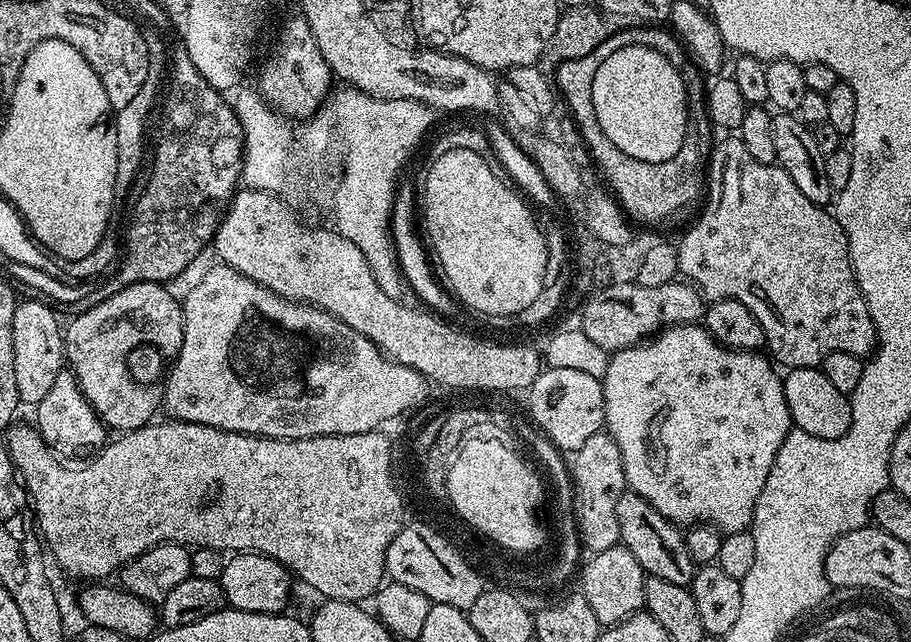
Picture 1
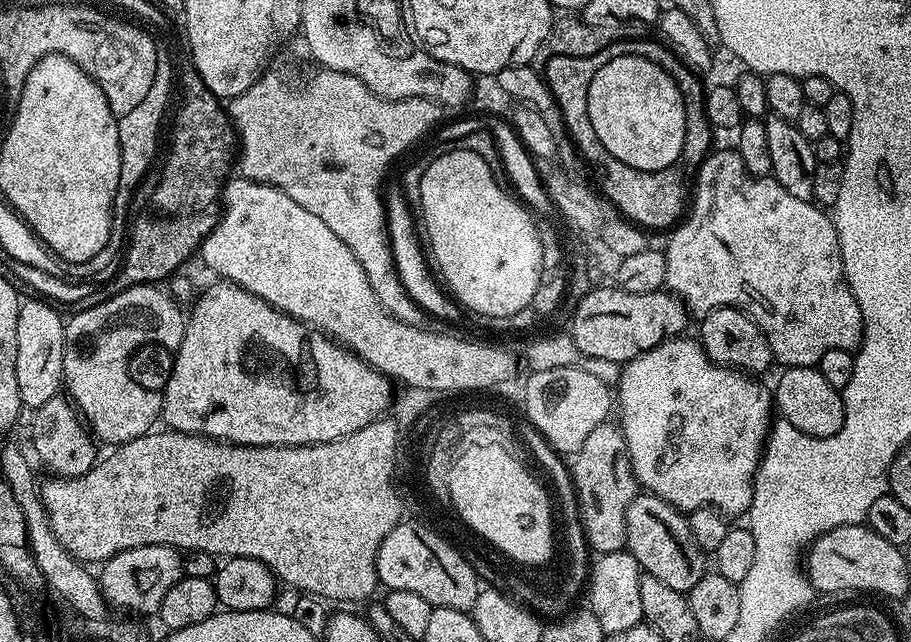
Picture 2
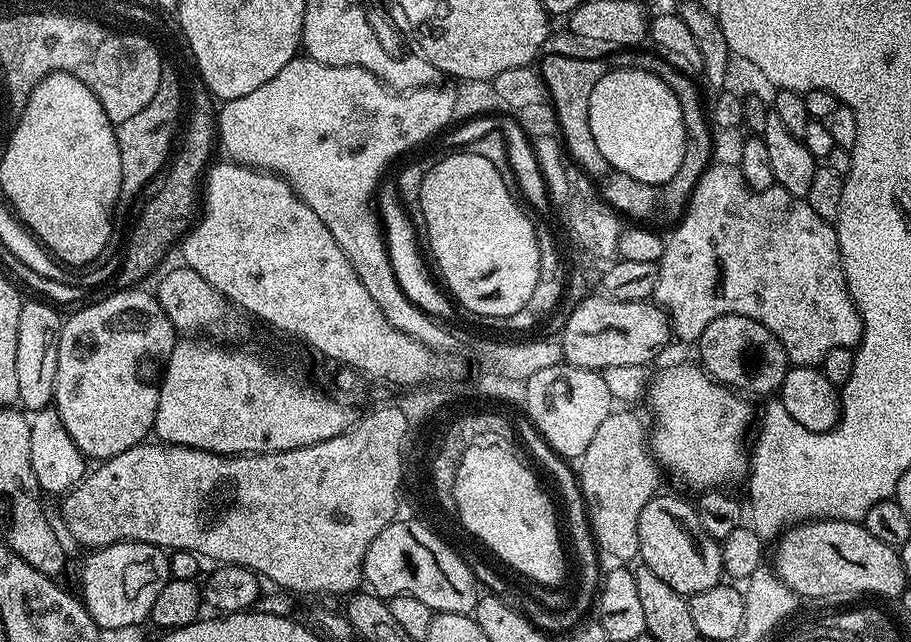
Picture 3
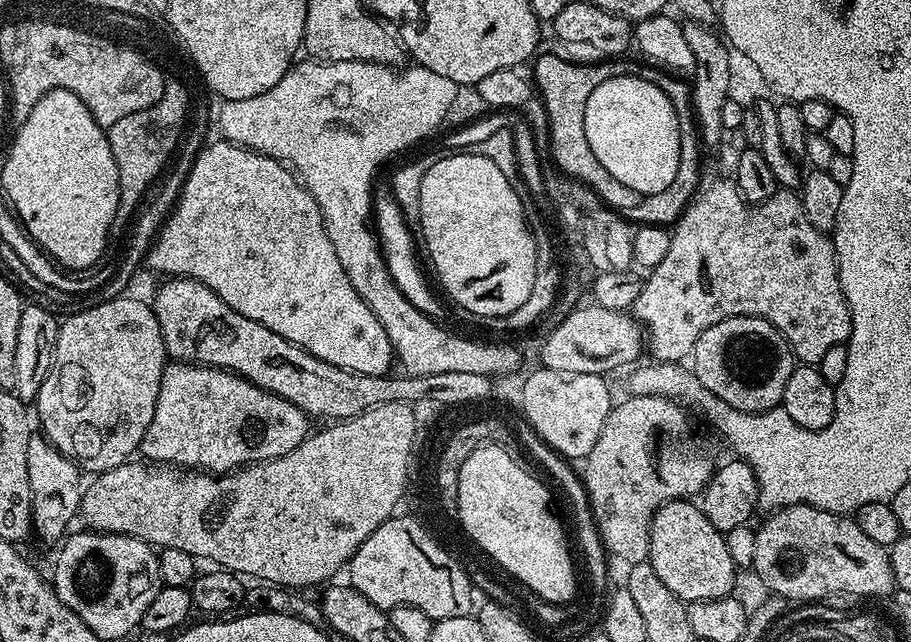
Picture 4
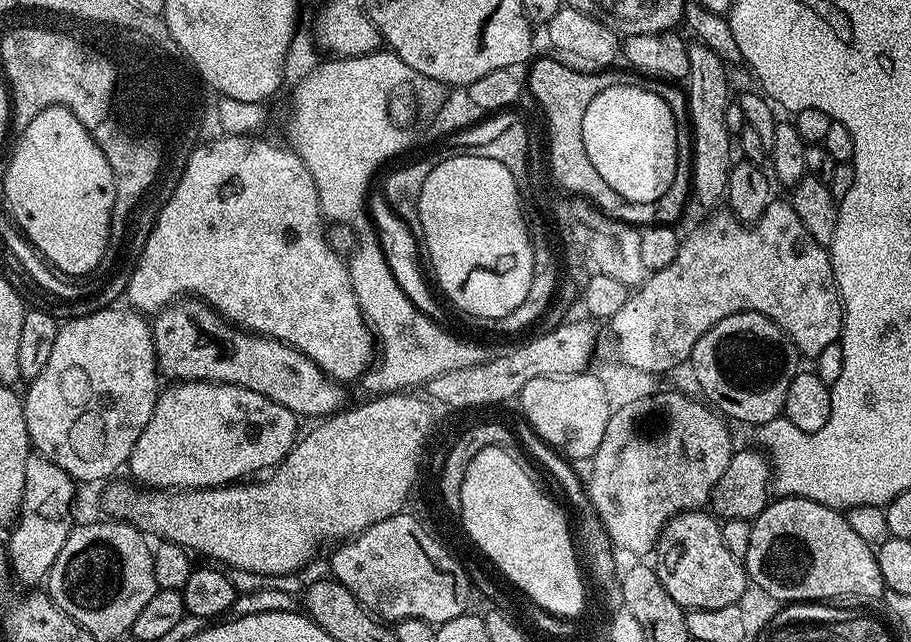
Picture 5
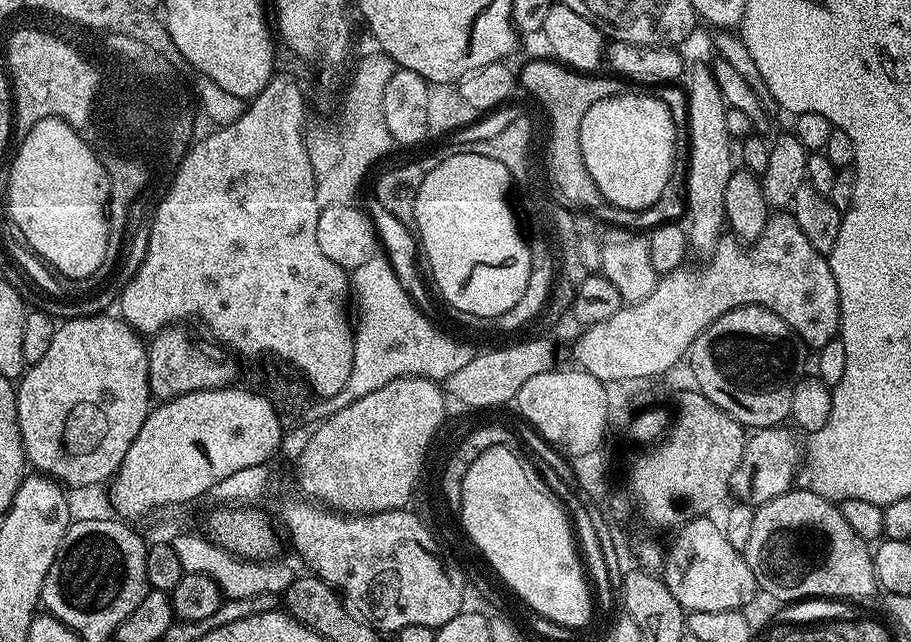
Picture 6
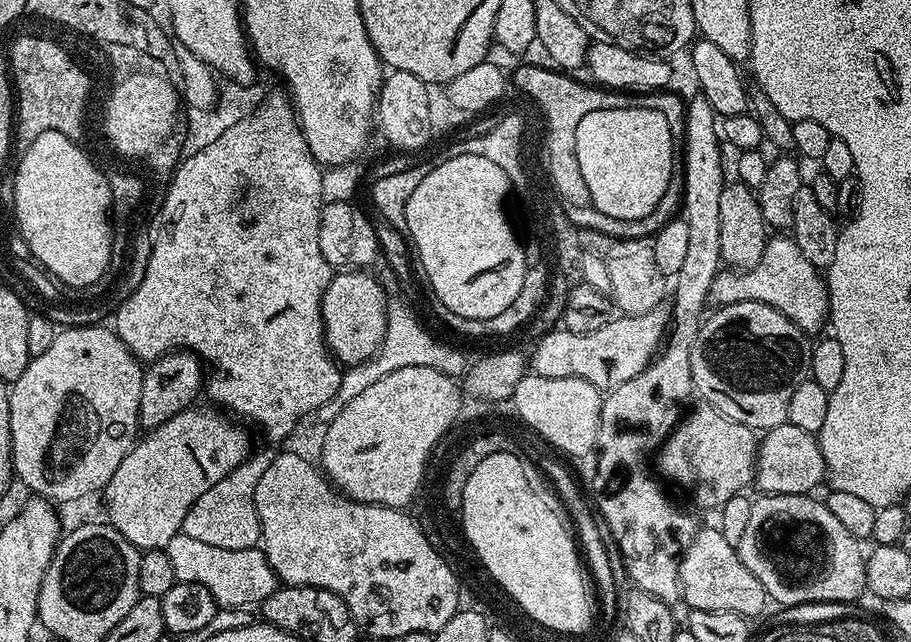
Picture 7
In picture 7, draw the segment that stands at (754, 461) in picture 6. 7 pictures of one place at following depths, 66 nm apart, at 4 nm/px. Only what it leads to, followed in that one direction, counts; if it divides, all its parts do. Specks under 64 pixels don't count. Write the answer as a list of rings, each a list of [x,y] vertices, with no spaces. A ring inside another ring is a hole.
[[[783,424],[782,426],[774,426],[767,429],[759,437],[758,447],[756,450],[756,474],[754,477],[755,487],[760,487],[761,493],[770,496],[806,496],[815,493],[816,487],[826,480],[826,469],[824,467],[824,459],[822,458],[822,450],[820,449],[819,439],[813,433],[801,430],[799,426],[793,424]]]

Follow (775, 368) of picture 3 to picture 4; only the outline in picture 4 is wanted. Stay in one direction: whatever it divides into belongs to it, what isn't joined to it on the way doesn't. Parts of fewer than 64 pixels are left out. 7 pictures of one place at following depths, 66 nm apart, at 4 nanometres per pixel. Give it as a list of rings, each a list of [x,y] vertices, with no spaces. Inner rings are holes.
[[[731,316],[710,326],[698,338],[690,357],[691,371],[696,373],[702,386],[706,386],[710,394],[722,398],[722,402],[734,406],[734,410],[743,412],[765,412],[771,408],[781,407],[786,382],[790,382],[790,374],[797,367],[796,355],[786,342],[786,338],[760,316]]]

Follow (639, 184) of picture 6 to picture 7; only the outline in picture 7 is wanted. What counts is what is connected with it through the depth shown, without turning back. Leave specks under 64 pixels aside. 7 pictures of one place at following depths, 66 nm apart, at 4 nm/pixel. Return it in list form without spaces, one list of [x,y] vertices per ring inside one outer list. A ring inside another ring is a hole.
[[[603,108],[593,110],[582,118],[584,128],[578,128],[580,144],[575,144],[578,167],[585,179],[586,190],[596,188],[594,206],[602,209],[602,214],[611,214],[615,218],[645,218],[661,201],[669,185],[671,166],[674,159],[672,131],[664,115],[658,108]]]

